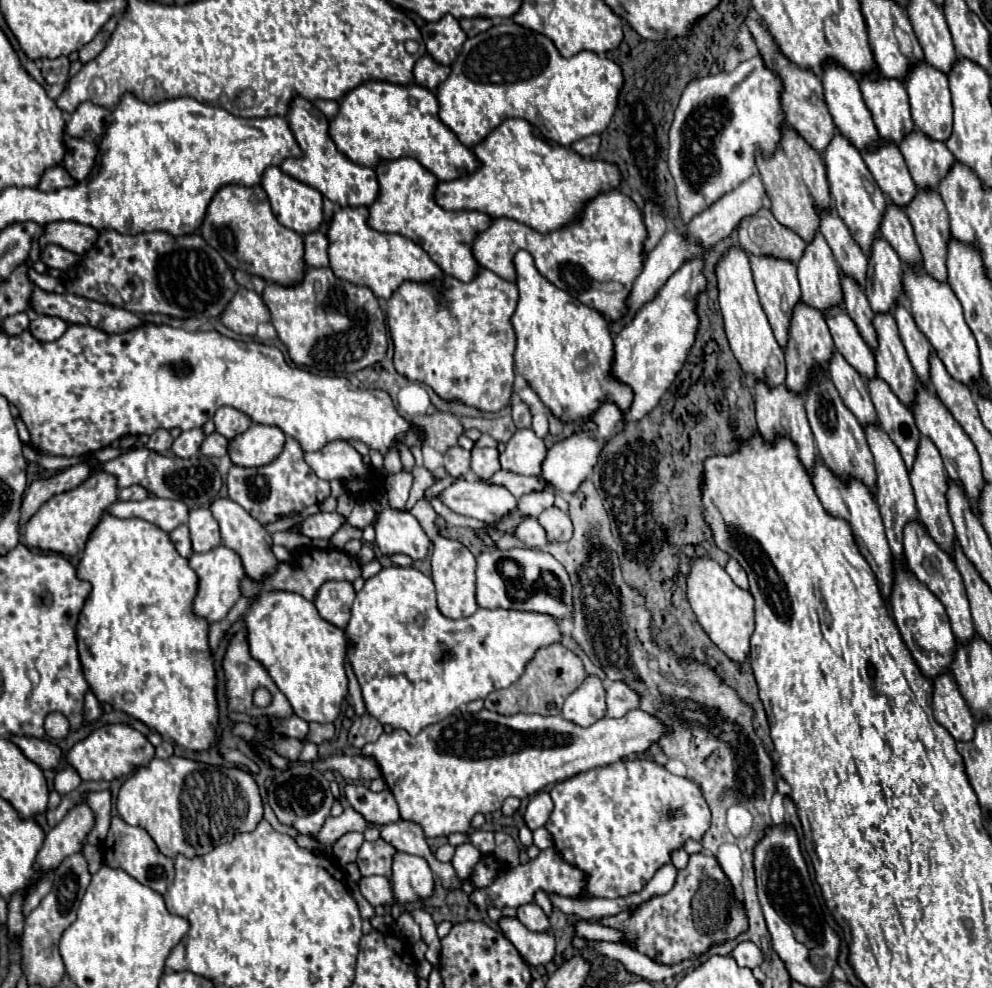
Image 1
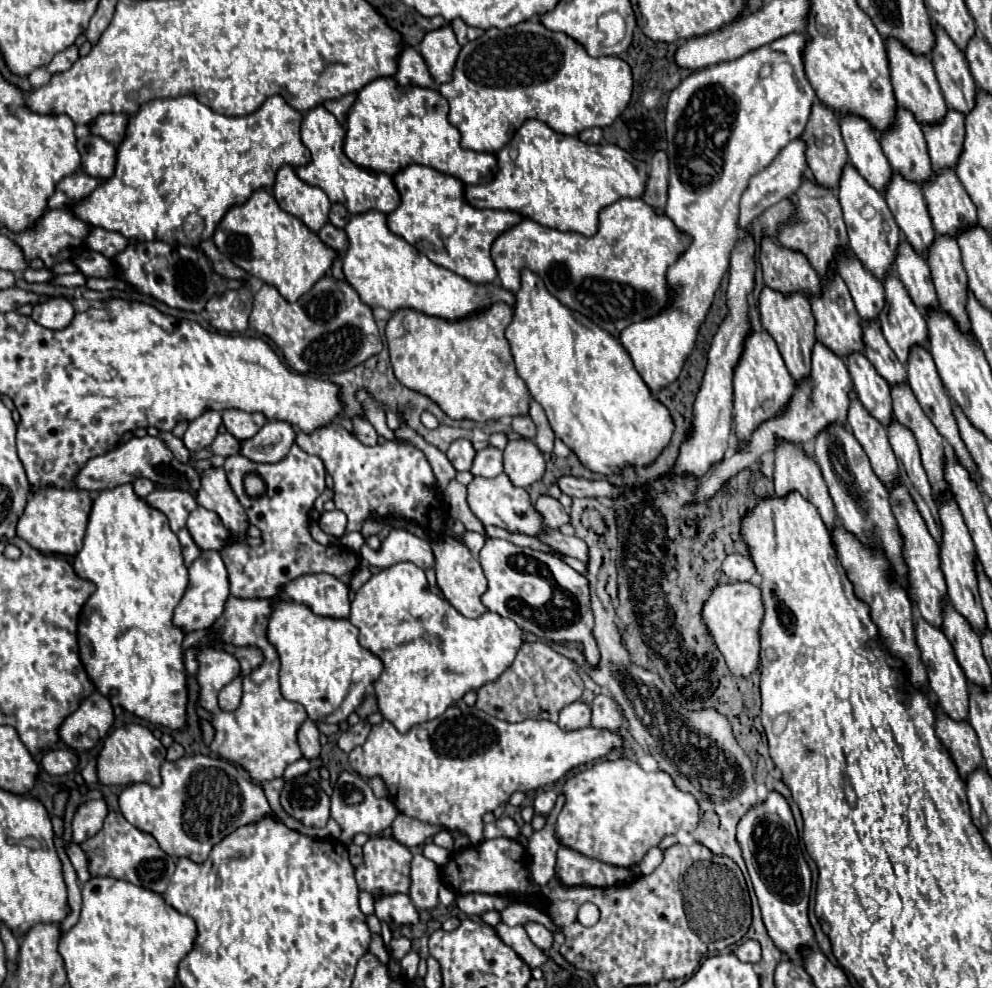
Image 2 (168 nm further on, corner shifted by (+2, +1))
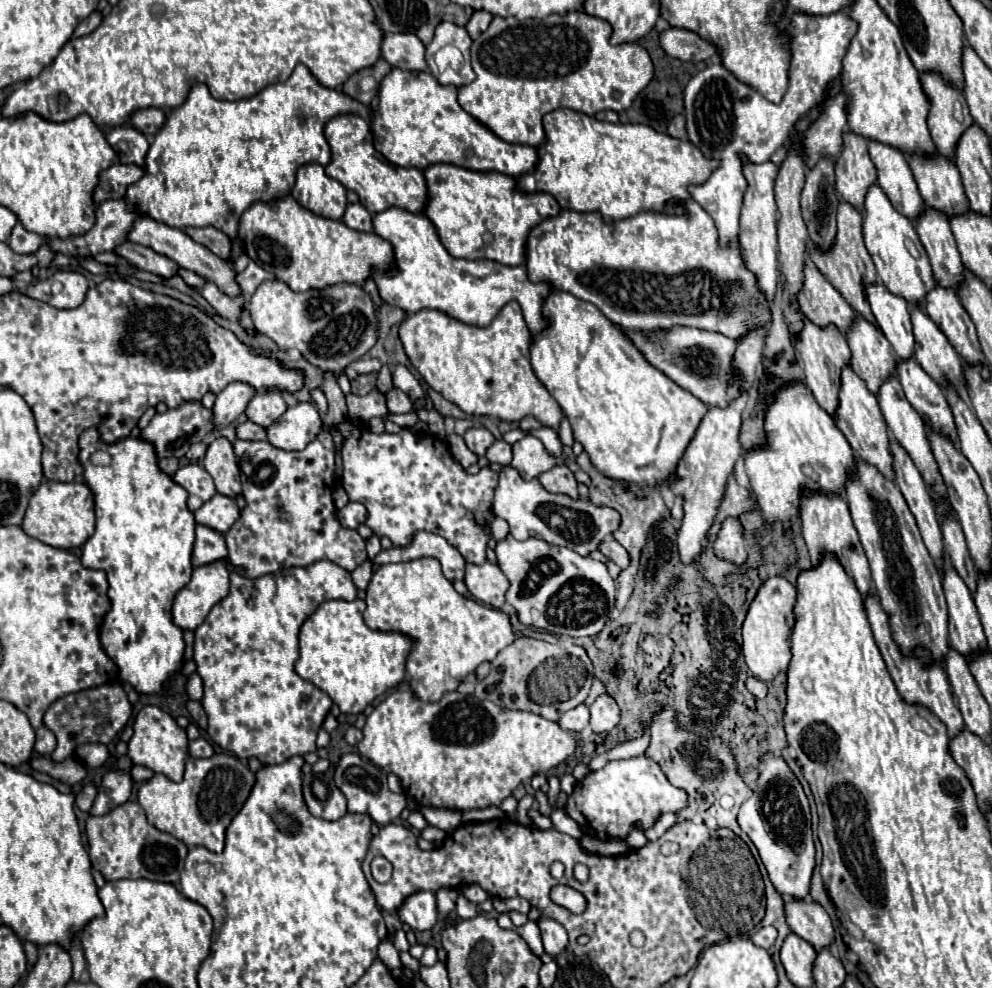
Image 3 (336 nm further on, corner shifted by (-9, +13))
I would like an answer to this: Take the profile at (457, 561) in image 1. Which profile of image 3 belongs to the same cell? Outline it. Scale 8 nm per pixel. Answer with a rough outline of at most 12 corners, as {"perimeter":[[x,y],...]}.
{"perimeter":[[466,564],[464,584],[490,608],[504,606],[498,564]]}

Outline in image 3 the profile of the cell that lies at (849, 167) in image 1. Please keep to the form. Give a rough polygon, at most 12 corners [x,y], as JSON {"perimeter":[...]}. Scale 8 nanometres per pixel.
{"perimeter":[[878,184],[864,198],[864,242],[880,282],[910,304],[934,286],[912,220]]}

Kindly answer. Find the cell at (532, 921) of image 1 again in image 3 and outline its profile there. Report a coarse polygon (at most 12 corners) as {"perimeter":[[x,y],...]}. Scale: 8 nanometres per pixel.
{"perimeter":[[540,918],[544,948],[550,956],[560,954],[568,934],[552,918]]}

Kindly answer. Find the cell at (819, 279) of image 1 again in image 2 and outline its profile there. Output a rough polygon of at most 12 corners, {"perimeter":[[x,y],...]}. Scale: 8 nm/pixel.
{"perimeter":[[841,278],[811,298],[817,340],[843,360],[863,352],[861,318]]}

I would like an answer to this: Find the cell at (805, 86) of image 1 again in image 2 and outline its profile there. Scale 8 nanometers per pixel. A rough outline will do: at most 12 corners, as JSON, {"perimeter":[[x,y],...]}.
{"perimeter":[[825,104],[811,110],[803,136],[815,180],[837,188],[847,150],[839,118]]}

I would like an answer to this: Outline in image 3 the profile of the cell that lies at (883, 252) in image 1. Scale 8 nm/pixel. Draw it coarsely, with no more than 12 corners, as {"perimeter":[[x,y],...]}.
{"perimeter":[[918,304],[914,358],[938,384],[962,386],[962,362]]}

